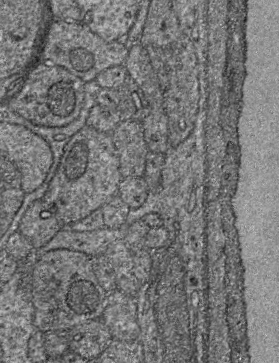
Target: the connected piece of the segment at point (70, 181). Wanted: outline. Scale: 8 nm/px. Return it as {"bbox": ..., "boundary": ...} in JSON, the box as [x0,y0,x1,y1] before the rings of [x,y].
{"bbox":[42,125,122,225],"boundary":[[[84,125],[66,143],[57,170],[42,199],[54,205],[62,225],[70,225],[101,208],[116,195],[122,179],[111,134]]]}

